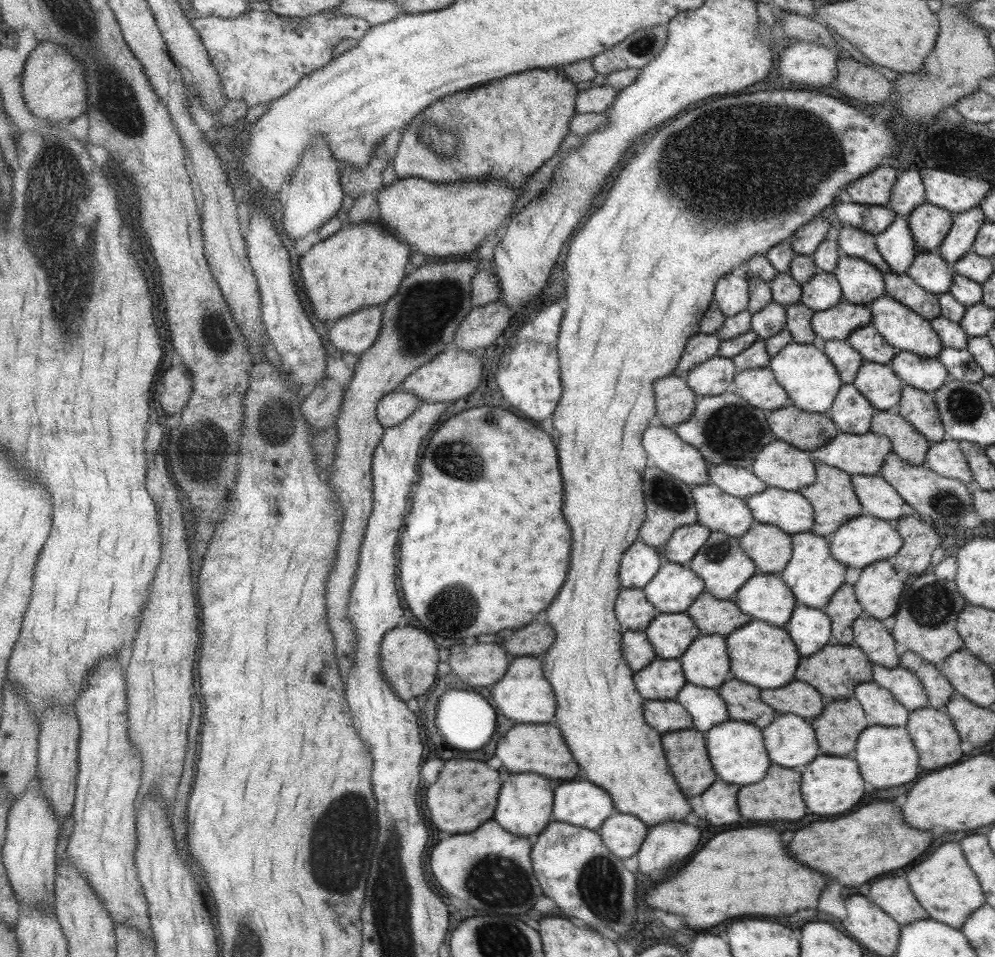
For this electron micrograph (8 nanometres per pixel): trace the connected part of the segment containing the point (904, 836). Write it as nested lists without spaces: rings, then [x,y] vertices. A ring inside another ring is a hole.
[[[873,802],[837,820],[807,824],[793,834],[787,844],[787,852],[799,864],[833,878],[841,886],[861,886],[875,876],[913,862],[921,856],[929,842],[931,836],[927,832],[913,830],[903,824],[899,806],[893,806],[889,802]]]

